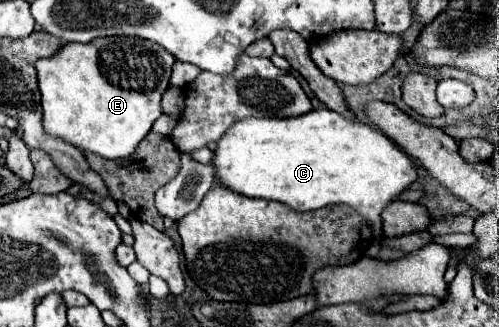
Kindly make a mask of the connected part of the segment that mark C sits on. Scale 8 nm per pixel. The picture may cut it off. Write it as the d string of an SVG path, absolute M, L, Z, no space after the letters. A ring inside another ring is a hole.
M326 107L312 109L310 113L292 119L240 121L230 129L230 133L226 133L226 137L222 137L222 141L218 141L214 153L216 157L212 165L216 167L216 179L228 189L246 197L276 199L290 205L294 211L314 211L326 205L348 205L366 219L376 239L382 235L380 213L418 181L418 171L412 157L406 155L390 137L364 121L346 119Z

